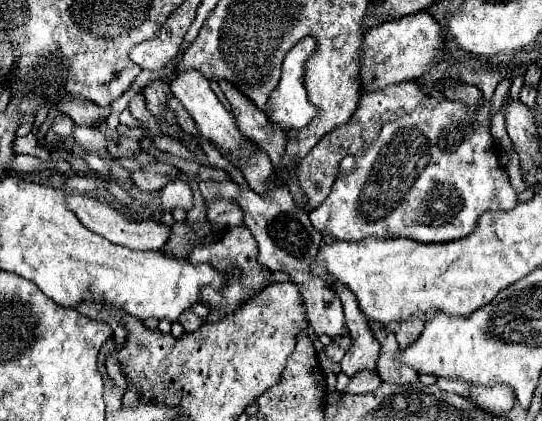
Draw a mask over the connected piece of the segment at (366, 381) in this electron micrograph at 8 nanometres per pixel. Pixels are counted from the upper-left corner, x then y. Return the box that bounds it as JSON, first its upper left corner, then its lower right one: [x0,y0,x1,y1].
[345,369,381,395]

